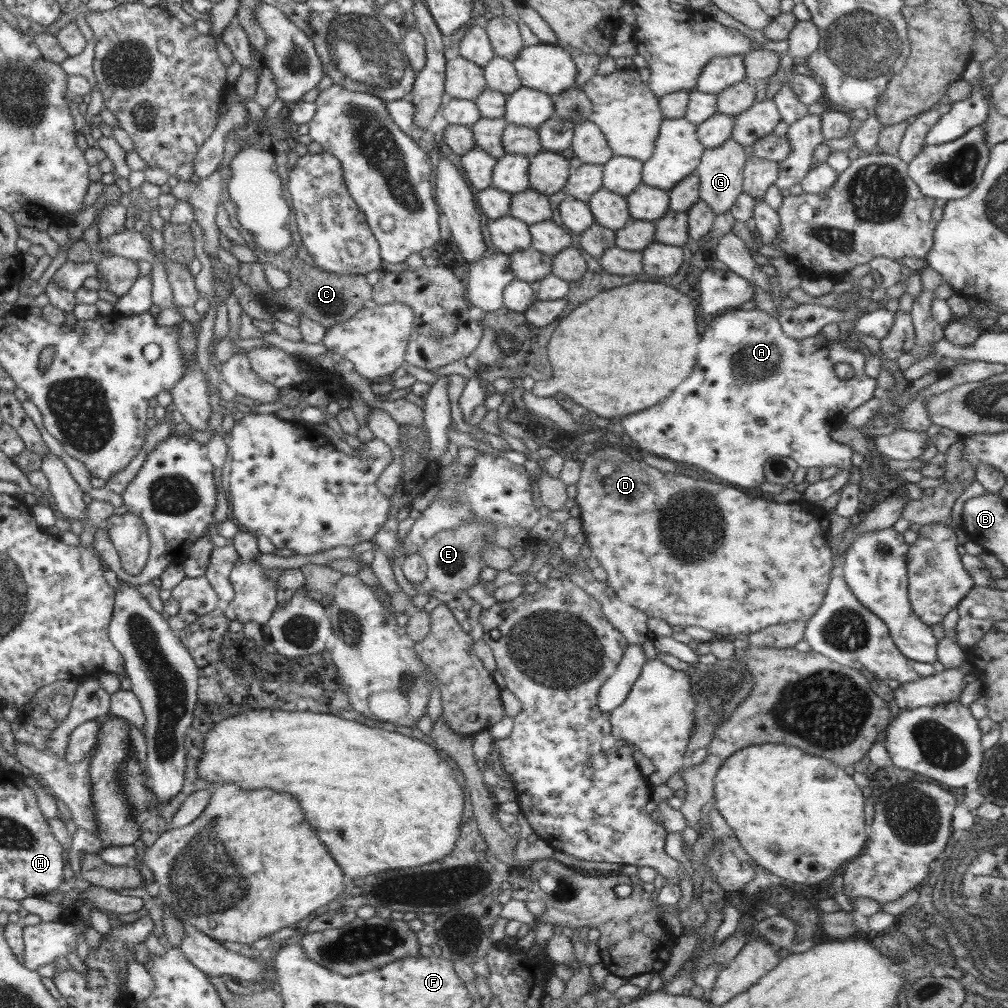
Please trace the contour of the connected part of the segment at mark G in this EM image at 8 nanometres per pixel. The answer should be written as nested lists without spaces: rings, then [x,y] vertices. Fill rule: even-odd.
[[[732,138],[716,148],[704,149],[695,173],[699,176],[700,200],[710,206],[715,216],[729,212],[736,198],[743,193],[743,168],[747,157],[747,148]]]

